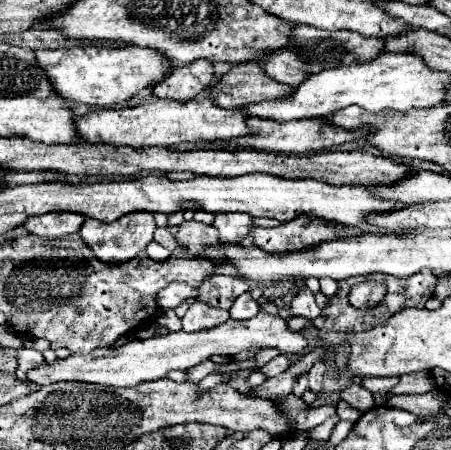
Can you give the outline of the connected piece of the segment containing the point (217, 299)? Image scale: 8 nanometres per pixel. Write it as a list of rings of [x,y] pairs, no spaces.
[[[210,276],[204,280],[204,284],[200,288],[196,288],[196,300],[216,306],[216,308],[224,308],[228,310],[232,306],[232,302],[244,294],[248,290],[248,282],[242,278],[232,278],[232,276]]]

